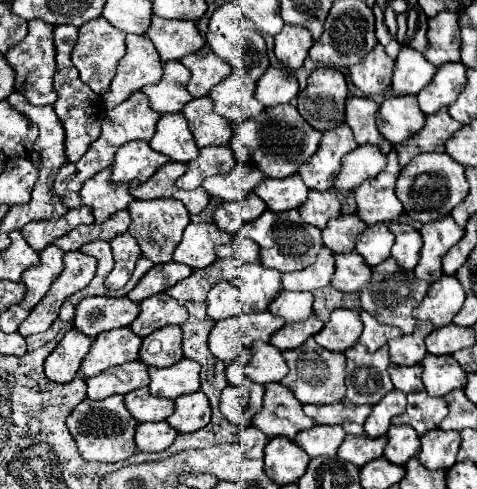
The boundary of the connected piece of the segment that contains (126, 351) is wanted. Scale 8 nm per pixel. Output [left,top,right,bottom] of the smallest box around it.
[79,326,141,378]

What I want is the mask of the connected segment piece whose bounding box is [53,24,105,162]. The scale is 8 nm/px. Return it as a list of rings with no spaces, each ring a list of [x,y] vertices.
[[[61,26],[55,28],[55,48],[57,48],[57,72],[55,72],[55,90],[59,94],[59,100],[55,102],[55,112],[59,116],[59,120],[63,122],[65,128],[65,152],[69,162],[77,162],[87,150],[89,146],[101,136],[101,122],[105,118],[105,106],[103,100],[97,98],[79,78],[77,68],[71,64],[71,48],[73,42],[77,42],[77,28],[73,26]]]

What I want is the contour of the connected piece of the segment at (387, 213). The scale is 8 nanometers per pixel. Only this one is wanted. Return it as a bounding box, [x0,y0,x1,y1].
[355,152,401,224]

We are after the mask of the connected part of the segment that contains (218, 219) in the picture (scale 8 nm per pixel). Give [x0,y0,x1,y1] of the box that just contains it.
[213,192,267,234]

